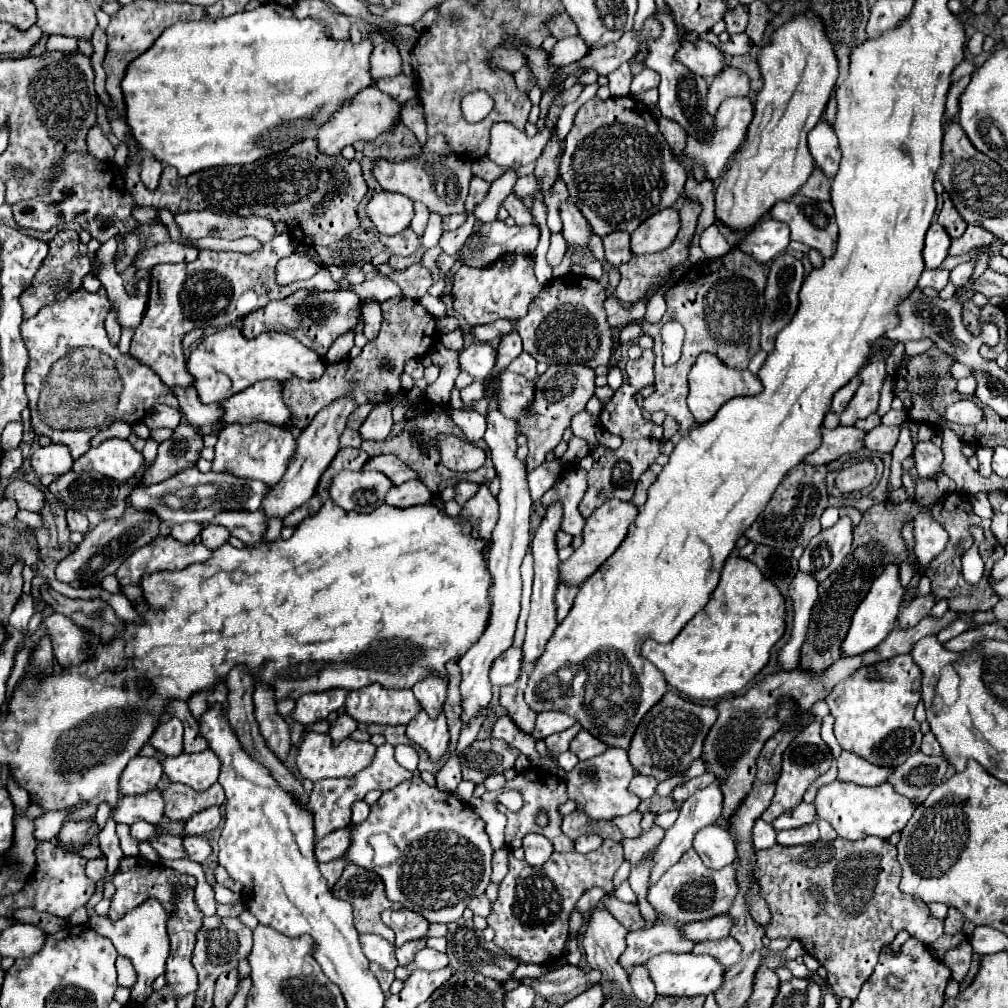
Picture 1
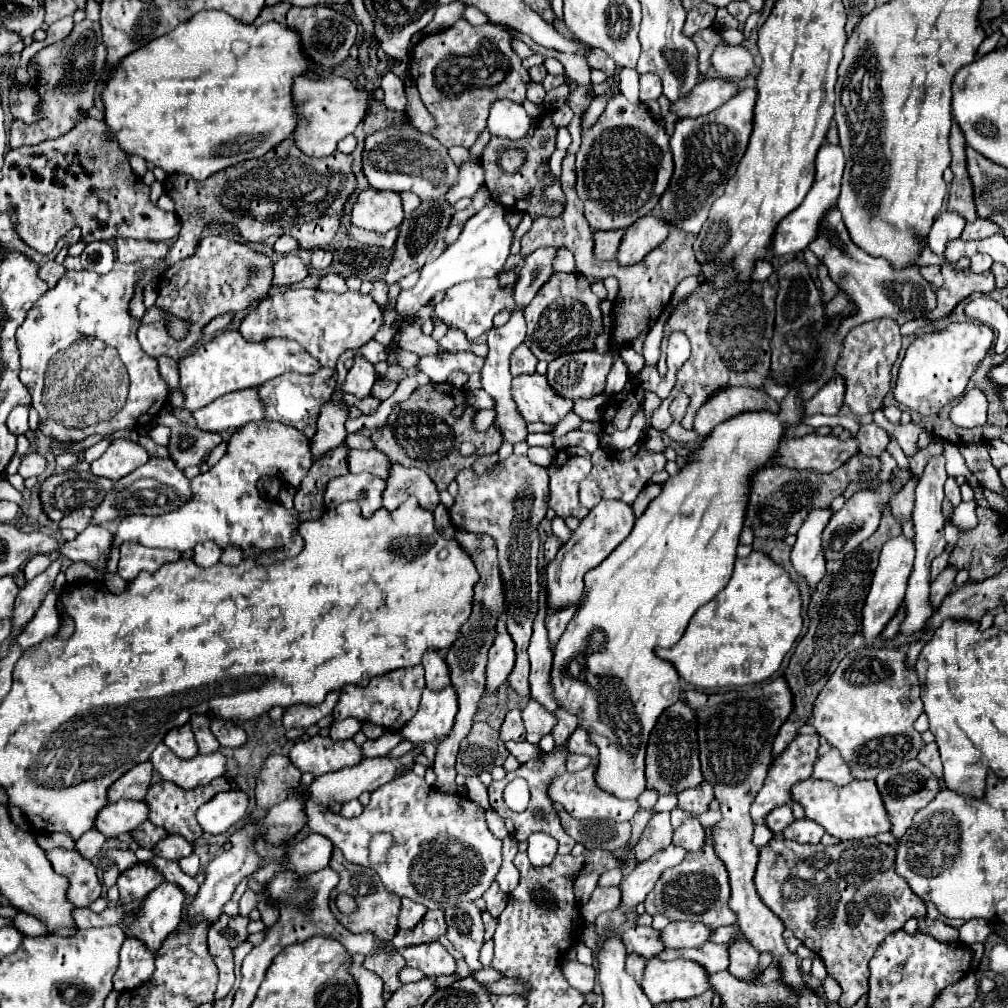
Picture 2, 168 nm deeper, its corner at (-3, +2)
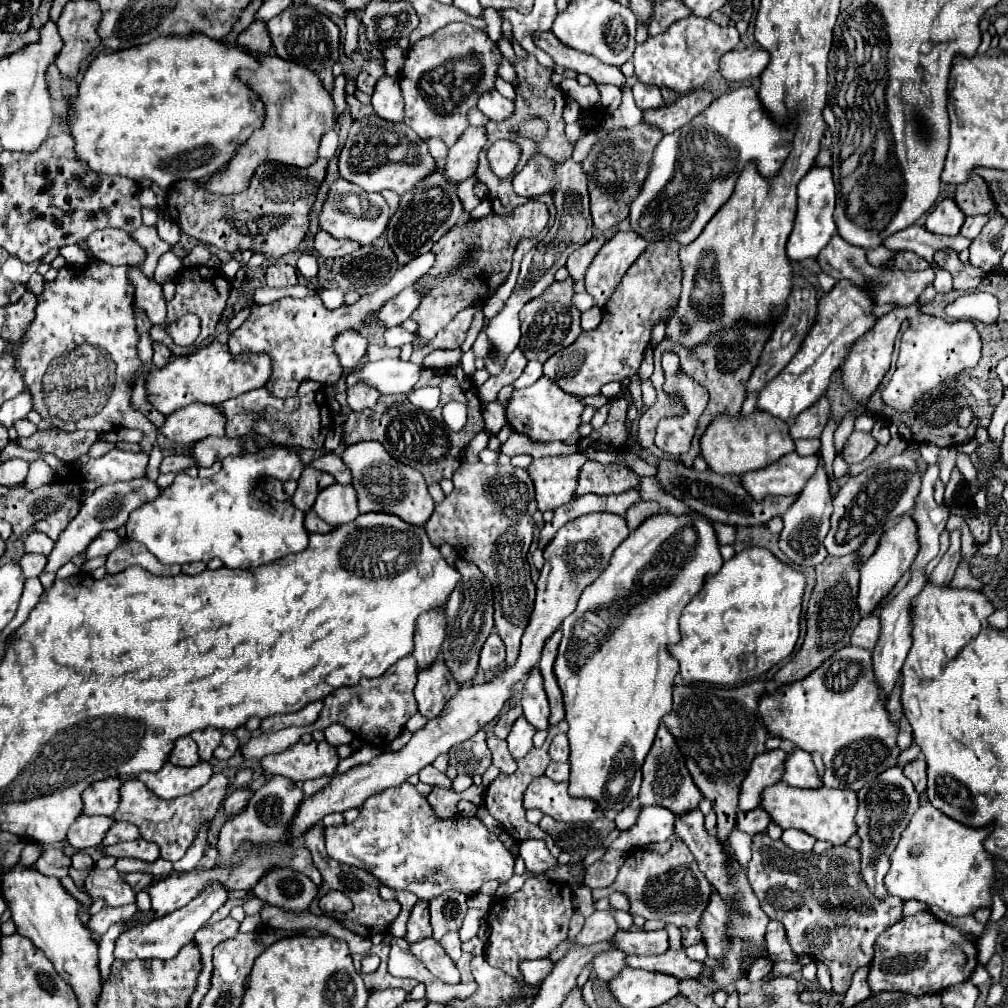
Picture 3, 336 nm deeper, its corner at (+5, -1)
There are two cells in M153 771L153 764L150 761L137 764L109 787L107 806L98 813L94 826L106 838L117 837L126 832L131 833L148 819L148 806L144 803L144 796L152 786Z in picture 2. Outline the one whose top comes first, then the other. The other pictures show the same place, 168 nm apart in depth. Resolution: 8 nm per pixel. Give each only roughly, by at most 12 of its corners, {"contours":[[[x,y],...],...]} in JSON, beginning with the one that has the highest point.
{"contours":[[[150,761],[131,768],[109,787],[108,803],[144,801],[152,786]],[[121,799],[98,813],[106,838],[131,833],[148,819],[144,801]]]}

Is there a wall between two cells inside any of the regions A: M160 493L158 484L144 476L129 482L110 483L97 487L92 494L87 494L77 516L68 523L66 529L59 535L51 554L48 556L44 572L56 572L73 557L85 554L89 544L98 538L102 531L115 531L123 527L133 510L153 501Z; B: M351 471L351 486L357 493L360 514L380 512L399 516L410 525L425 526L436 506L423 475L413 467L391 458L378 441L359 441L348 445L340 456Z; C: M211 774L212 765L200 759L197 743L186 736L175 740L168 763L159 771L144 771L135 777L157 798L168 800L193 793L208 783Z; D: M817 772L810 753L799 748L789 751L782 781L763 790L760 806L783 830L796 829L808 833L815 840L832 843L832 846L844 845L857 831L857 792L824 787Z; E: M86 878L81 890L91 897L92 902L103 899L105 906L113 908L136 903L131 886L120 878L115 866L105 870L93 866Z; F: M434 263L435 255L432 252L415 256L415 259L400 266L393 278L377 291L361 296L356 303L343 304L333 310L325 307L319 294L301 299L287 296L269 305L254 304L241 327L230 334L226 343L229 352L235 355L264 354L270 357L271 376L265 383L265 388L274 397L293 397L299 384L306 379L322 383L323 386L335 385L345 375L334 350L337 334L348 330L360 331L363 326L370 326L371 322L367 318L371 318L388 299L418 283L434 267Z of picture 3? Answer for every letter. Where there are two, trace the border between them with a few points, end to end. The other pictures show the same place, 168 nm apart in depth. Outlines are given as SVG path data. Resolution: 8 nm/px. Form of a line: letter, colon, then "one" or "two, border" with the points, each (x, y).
A: one
B: one
C: two, border (202, 761), (192, 766), (179, 766), (168, 762)
D: two, border (782, 780), (793, 786), (807, 788), (821, 786)
E: one
F: one

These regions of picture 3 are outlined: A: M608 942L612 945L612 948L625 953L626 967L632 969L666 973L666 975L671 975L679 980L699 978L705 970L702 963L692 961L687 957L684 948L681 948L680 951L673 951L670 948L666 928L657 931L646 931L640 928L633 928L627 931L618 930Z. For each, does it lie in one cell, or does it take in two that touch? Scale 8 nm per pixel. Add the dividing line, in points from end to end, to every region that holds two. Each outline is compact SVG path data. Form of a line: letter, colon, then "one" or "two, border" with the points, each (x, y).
A: two, border (670, 948), (661, 954), (626, 956)

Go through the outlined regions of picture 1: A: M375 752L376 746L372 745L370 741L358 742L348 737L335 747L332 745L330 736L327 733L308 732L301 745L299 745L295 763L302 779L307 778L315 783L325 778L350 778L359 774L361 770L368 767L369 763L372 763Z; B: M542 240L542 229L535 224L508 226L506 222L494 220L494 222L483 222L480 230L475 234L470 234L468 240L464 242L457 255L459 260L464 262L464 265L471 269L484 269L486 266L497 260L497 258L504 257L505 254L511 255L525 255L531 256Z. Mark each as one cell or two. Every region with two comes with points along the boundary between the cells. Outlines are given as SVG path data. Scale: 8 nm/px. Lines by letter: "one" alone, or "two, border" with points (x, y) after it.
A: one
B: one

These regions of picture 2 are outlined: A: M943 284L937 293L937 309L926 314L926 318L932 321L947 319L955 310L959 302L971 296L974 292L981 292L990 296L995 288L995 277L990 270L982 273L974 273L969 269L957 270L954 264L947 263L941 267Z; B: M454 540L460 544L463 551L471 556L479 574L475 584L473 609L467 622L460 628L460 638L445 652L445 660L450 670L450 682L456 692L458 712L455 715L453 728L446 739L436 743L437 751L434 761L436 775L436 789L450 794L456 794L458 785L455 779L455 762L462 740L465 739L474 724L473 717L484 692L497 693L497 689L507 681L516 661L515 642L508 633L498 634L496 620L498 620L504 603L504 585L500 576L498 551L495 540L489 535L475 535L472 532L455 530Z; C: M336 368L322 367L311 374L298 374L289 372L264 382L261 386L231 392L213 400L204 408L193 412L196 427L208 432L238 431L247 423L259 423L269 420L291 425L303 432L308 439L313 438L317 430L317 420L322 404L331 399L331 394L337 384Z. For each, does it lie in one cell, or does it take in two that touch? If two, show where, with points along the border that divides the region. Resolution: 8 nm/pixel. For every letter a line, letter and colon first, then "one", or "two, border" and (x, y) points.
A: one
B: two, border (498, 634), (487, 651), (484, 691)
C: two, border (258, 387), (258, 395), (263, 404), (265, 418)

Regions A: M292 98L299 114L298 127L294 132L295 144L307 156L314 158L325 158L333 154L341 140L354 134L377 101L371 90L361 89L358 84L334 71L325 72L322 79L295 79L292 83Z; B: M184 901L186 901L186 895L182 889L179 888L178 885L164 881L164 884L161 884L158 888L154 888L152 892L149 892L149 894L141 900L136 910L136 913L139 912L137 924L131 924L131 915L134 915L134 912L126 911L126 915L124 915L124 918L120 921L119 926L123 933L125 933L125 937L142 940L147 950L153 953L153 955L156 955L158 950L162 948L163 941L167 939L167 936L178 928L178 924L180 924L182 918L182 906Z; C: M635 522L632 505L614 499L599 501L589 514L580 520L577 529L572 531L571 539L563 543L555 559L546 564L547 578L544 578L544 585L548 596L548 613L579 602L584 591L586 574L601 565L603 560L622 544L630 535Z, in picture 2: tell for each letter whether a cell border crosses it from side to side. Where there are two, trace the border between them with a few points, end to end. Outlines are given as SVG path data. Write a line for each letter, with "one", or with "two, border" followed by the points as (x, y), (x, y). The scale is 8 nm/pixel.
A: one
B: one
C: one

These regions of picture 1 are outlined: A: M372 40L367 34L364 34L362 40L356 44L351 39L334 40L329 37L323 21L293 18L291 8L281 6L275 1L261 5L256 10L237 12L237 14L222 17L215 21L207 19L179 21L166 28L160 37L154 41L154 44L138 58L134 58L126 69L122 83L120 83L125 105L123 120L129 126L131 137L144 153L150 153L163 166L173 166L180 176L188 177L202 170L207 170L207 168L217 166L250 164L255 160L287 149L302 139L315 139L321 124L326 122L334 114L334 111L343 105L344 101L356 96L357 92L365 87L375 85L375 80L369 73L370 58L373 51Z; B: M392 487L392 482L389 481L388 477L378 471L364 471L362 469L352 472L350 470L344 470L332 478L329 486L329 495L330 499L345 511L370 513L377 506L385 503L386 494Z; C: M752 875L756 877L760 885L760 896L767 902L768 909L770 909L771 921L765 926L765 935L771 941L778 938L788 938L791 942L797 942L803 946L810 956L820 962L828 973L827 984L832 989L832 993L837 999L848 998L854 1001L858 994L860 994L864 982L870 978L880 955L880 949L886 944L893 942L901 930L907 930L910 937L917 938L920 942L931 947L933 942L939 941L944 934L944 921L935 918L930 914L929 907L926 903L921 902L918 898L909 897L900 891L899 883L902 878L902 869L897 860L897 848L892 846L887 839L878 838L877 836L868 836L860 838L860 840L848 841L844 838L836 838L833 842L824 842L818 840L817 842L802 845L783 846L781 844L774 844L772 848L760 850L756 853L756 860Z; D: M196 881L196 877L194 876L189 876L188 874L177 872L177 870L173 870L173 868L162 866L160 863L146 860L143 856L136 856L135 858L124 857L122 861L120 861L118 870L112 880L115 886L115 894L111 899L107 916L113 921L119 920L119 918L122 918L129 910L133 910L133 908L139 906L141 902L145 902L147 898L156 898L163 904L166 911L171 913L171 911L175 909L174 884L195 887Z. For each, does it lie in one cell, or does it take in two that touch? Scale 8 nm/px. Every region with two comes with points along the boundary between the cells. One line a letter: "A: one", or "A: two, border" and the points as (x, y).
A: one
B: one
C: one
D: one

